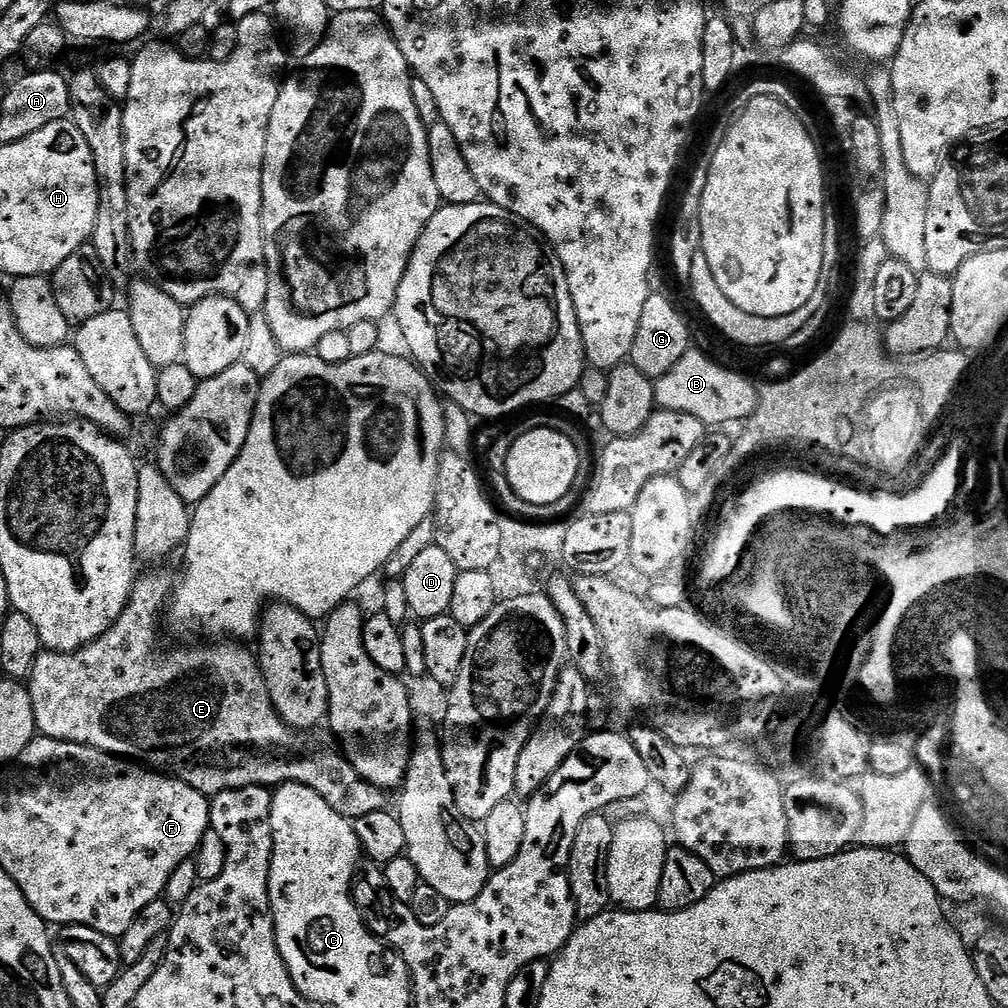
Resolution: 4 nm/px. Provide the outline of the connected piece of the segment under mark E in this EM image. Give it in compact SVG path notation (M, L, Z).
M148 570L145 574L137 575L136 583L132 585L132 593L128 604L119 609L118 615L113 619L110 630L102 634L94 642L90 642L77 652L49 652L41 651L38 662L34 662L34 670L28 675L26 687L30 694L30 702L34 706L34 718L36 719L36 730L39 735L49 736L55 740L65 740L71 744L85 744L99 752L108 752L112 756L121 757L129 762L139 762L144 766L151 766L156 770L163 770L167 775L176 777L177 780L194 786L204 796L209 798L216 796L219 792L225 792L231 788L245 788L246 786L279 786L281 784L301 784L310 786L317 794L322 794L338 814L347 816L349 820L356 821L362 814L374 814L385 811L384 796L385 789L375 788L370 782L366 782L354 770L354 766L348 761L348 757L338 747L337 741L331 735L320 730L297 730L291 728L286 721L276 712L272 704L270 694L266 690L264 675L260 669L259 659L252 656L244 649L245 645L240 642L196 642L193 648L172 648L167 652L160 648L160 636L156 631L160 628L160 616L165 615L166 605L174 591L174 580L160 570Z

